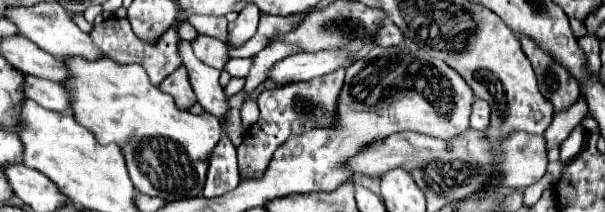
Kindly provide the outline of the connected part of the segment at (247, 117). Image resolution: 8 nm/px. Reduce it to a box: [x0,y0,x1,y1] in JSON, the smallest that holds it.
[242,99,258,127]

